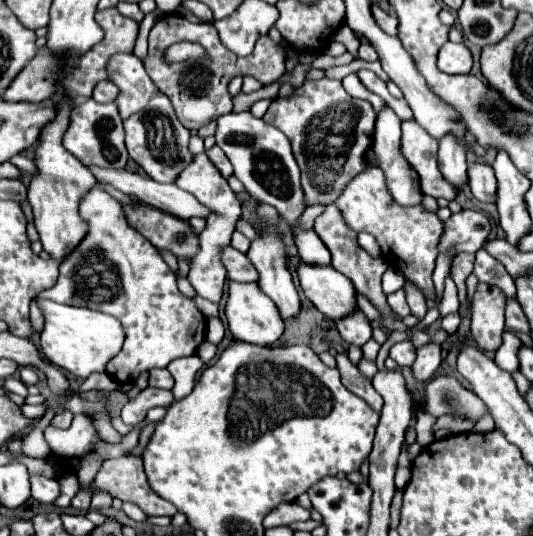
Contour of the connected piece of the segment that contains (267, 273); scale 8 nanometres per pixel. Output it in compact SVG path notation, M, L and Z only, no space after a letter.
M259 204L257 212L259 212L259 218L261 218L261 236L259 236L259 240L251 242L247 258L251 260L251 264L259 272L259 288L275 302L275 306L279 308L281 318L289 320L289 318L295 318L301 312L301 300L299 300L297 288L293 284L291 272L285 266L285 244L279 238L277 212L275 212L275 208L271 208L267 204Z

